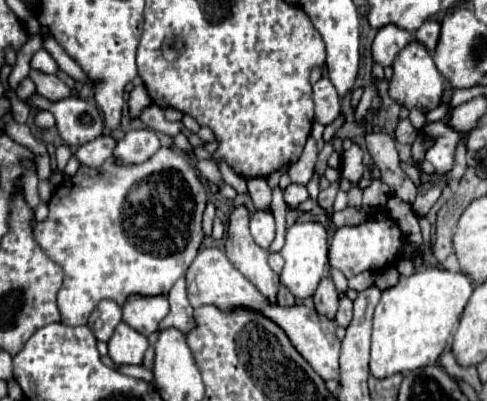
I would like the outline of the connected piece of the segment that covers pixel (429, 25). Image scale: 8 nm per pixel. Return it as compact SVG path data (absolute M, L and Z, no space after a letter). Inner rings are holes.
M427 20L427 22L423 22L423 26L415 32L415 36L417 36L417 40L419 40L421 44L425 44L425 46L433 52L435 46L437 46L437 40L439 40L439 32L441 32L441 24L435 22L435 20Z

